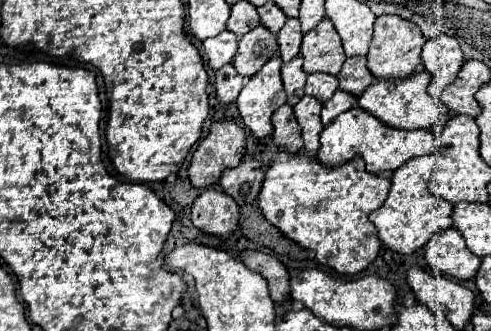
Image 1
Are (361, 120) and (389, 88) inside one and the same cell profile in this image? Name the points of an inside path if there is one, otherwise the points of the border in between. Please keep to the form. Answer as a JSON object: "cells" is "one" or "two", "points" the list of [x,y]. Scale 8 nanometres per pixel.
{"cells":"two","points":[[357,106],[360,106],[364,111],[368,111],[376,119],[383,121],[388,127],[393,127],[394,129],[432,130]]}

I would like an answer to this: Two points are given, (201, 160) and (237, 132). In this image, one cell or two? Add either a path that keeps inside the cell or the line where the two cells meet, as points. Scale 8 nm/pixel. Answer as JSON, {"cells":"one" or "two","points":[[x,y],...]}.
{"cells":"one","points":[[231,152]]}

